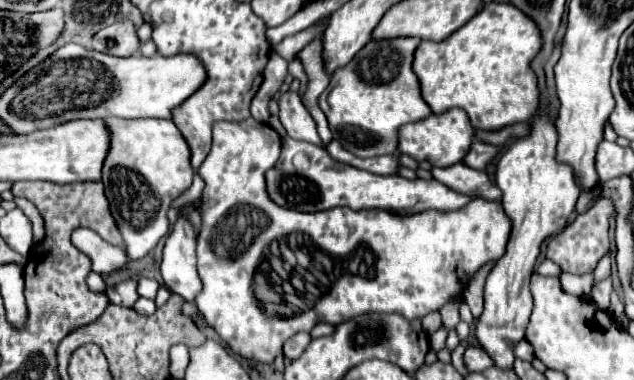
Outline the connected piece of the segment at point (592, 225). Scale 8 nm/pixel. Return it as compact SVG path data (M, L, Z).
M599 197L589 211L585 211L583 215L579 215L575 219L575 223L571 223L569 227L565 227L559 235L551 237L547 243L547 259L555 261L563 271L569 273L589 273L595 269L597 261L609 251L609 217L615 217L615 209L613 209L613 201L609 201L607 197Z

